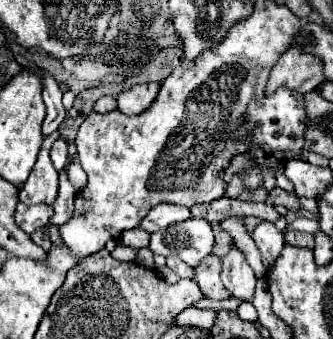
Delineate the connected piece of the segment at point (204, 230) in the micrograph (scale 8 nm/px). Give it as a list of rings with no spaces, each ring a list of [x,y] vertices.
[[[194,217],[150,235],[150,249],[156,255],[176,255],[190,267],[196,267],[196,263],[200,263],[200,259],[212,251],[212,245],[214,235],[210,223],[206,219]]]

